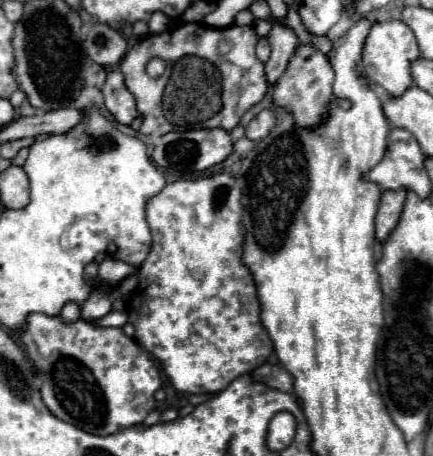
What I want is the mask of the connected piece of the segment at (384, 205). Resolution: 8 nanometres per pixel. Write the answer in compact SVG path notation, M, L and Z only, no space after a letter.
M396 189L396 191L384 191L376 215L376 237L380 241L386 241L386 235L394 229L394 223L398 223L402 207L406 201L406 189Z

